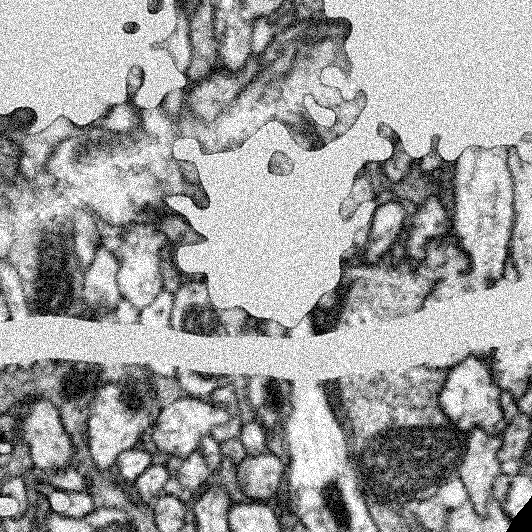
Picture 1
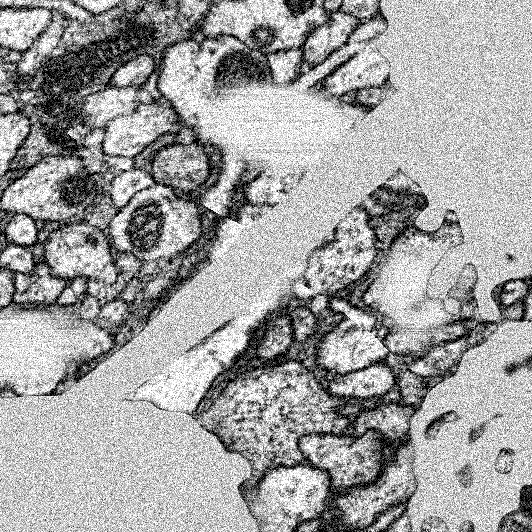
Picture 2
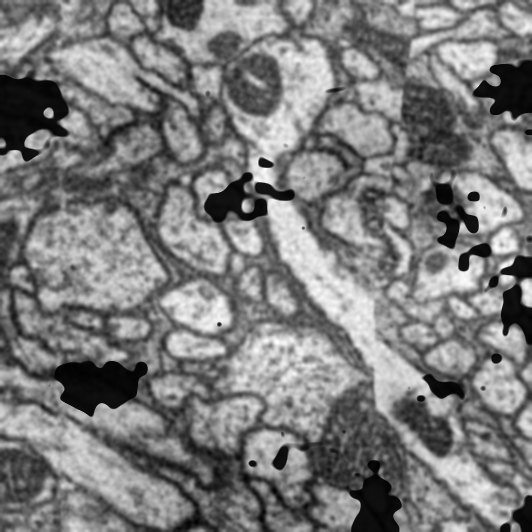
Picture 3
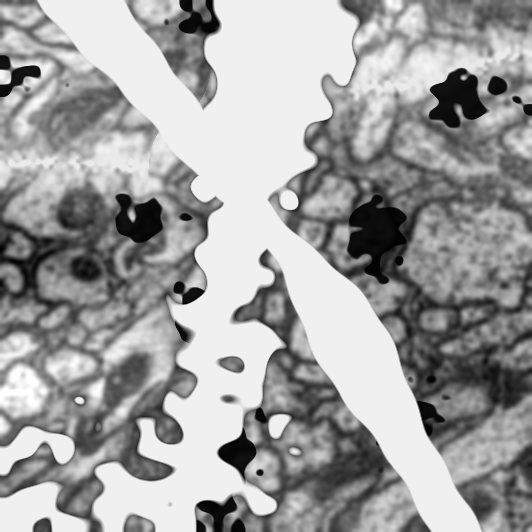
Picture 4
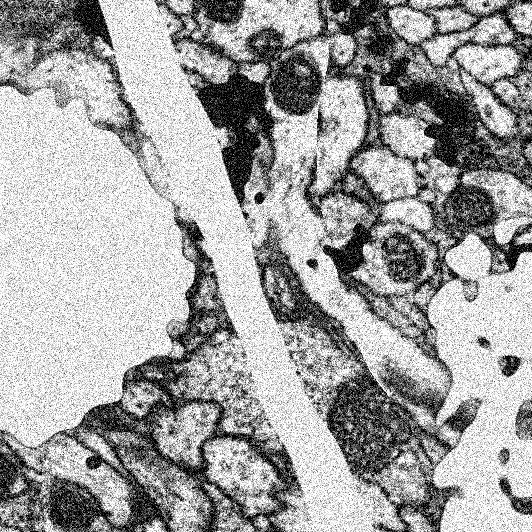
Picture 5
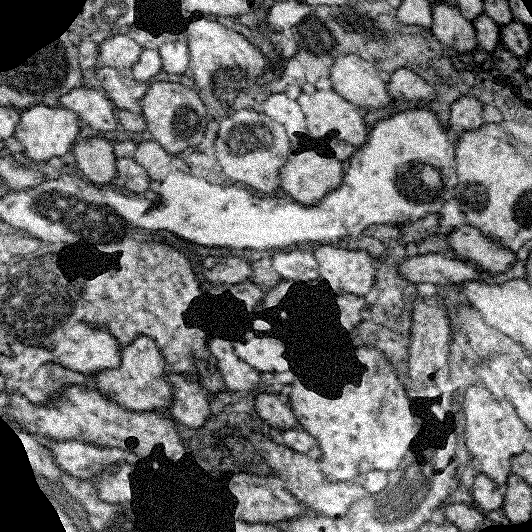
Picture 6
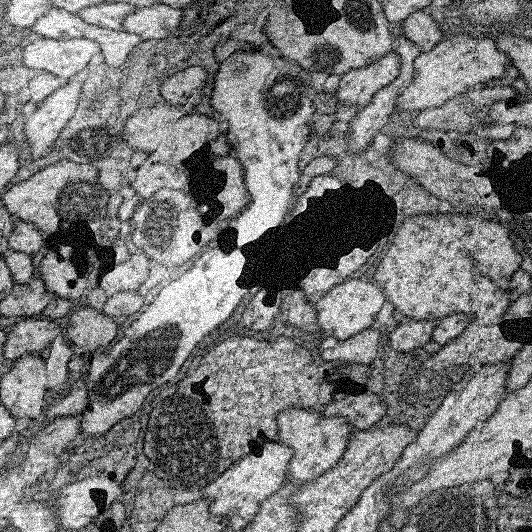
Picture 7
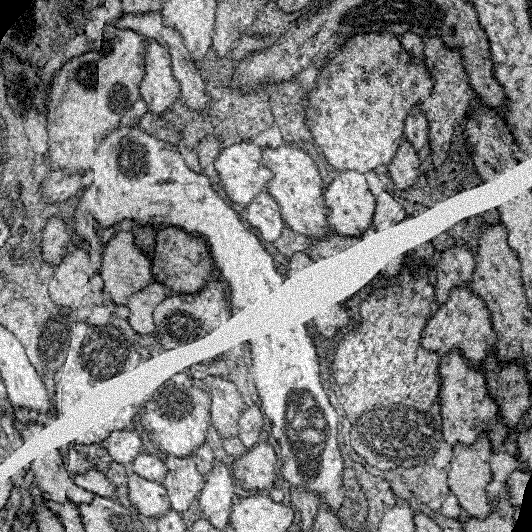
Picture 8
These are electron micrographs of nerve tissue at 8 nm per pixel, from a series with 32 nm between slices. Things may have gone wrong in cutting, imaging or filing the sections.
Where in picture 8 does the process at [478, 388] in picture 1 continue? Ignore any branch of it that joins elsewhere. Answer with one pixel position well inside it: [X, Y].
[466, 407]

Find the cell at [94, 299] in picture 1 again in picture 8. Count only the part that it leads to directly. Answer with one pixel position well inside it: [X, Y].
[76, 278]

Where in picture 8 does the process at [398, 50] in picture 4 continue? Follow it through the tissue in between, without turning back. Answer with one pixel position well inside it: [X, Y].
[160, 88]

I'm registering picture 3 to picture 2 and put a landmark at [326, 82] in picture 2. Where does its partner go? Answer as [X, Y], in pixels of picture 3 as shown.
[164, 100]

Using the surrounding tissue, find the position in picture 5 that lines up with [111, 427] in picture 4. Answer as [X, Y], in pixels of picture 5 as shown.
[439, 435]

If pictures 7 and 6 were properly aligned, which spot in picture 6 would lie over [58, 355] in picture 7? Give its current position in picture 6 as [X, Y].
[55, 145]

